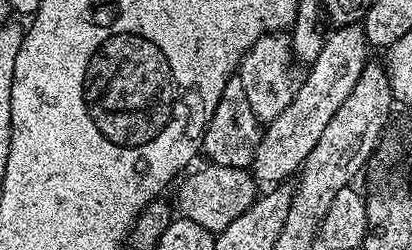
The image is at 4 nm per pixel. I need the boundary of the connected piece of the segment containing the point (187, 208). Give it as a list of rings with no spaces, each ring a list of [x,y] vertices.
[[[206,163],[204,167],[198,172],[190,171],[176,185],[177,208],[184,219],[199,222],[199,226],[216,234],[222,232],[231,222],[235,222],[239,214],[247,211],[259,195],[259,185],[254,180],[252,171],[243,168],[228,168],[211,163]]]

